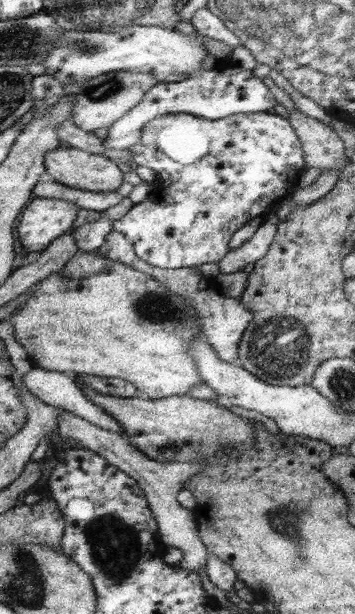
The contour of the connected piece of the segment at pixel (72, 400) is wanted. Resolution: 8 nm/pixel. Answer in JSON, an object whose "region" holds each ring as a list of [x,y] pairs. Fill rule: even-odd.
{"region":[[[35,365],[23,376],[23,383],[40,401],[71,411],[97,427],[124,435],[123,426],[87,398],[86,393],[75,381],[75,376],[75,372],[47,371]]]}

